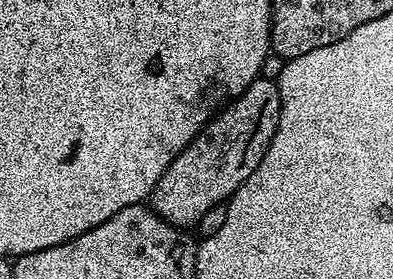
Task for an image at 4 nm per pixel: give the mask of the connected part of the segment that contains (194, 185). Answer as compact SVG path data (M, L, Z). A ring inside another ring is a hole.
M259 76L242 95L226 103L209 124L168 164L148 202L165 222L179 228L193 227L208 208L223 205L264 156L280 120L280 92L273 77Z

